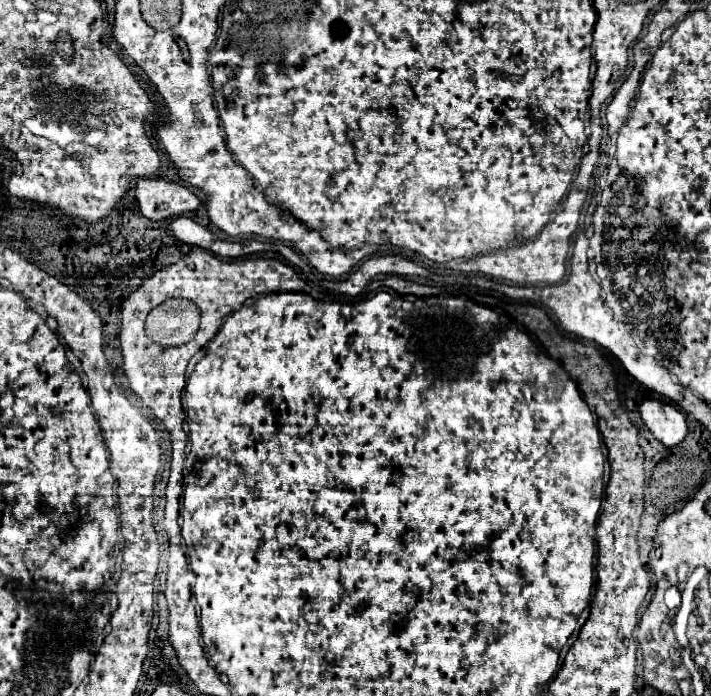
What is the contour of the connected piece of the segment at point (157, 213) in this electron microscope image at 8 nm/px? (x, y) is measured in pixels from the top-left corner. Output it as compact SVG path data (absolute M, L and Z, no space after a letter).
M161 178L139 180L137 202L143 216L151 220L165 220L169 216L193 214L201 206L201 198L195 196L189 188Z

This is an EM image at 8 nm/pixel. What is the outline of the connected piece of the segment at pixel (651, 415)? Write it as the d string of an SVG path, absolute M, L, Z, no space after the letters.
M645 400L639 408L639 414L651 434L665 446L677 446L687 436L687 420L685 414L663 400Z

